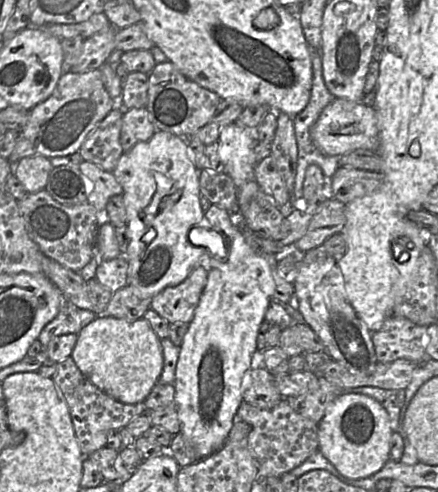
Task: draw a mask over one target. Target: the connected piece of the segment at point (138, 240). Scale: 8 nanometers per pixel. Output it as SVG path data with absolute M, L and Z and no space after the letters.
M157 130L148 141L139 142L124 152L111 173L123 188L121 196L127 213L129 245L123 256L129 262L128 284L142 297L151 299L165 288L183 282L199 266L200 257L207 251L207 248L196 246L189 240L192 228L212 228L200 205L199 171L193 163L189 141L185 137Z

